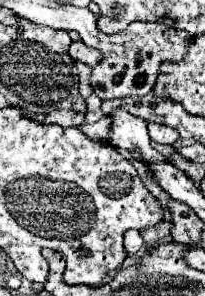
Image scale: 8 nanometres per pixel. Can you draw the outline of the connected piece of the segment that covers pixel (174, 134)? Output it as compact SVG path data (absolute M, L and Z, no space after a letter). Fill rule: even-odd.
M149 122L149 136L153 142L159 144L175 144L179 140L179 132L175 128L165 124L155 124L155 122Z

